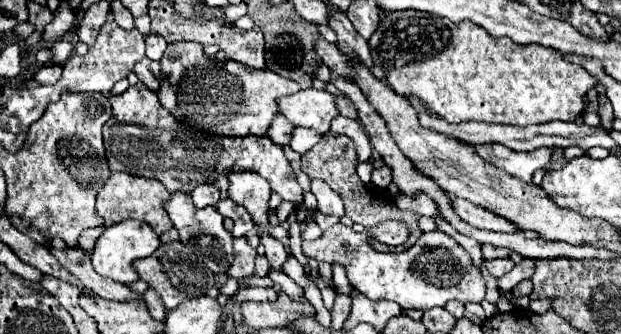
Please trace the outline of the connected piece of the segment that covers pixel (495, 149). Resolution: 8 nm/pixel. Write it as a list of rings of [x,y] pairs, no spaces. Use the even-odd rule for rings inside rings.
[[[498,142],[492,144],[482,144],[482,146],[474,146],[476,152],[480,152],[482,158],[486,158],[490,164],[494,164],[496,168],[506,170],[508,174],[512,174],[514,178],[524,180],[526,184],[532,184],[532,174],[538,168],[546,168],[548,160],[552,158],[552,148],[540,148],[528,154],[518,154],[512,152],[508,148],[504,148]]]

